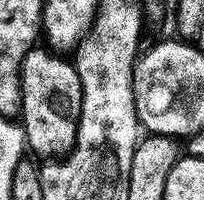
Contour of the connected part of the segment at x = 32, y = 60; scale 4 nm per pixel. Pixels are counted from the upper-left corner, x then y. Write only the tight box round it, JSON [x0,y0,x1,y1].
[19,47,82,159]

